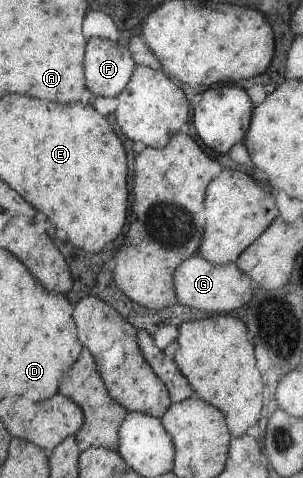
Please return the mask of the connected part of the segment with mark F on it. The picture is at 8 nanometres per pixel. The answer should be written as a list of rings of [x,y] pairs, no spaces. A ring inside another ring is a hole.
[[[104,38],[86,39],[83,72],[86,90],[93,96],[119,95],[136,69],[127,47]]]

